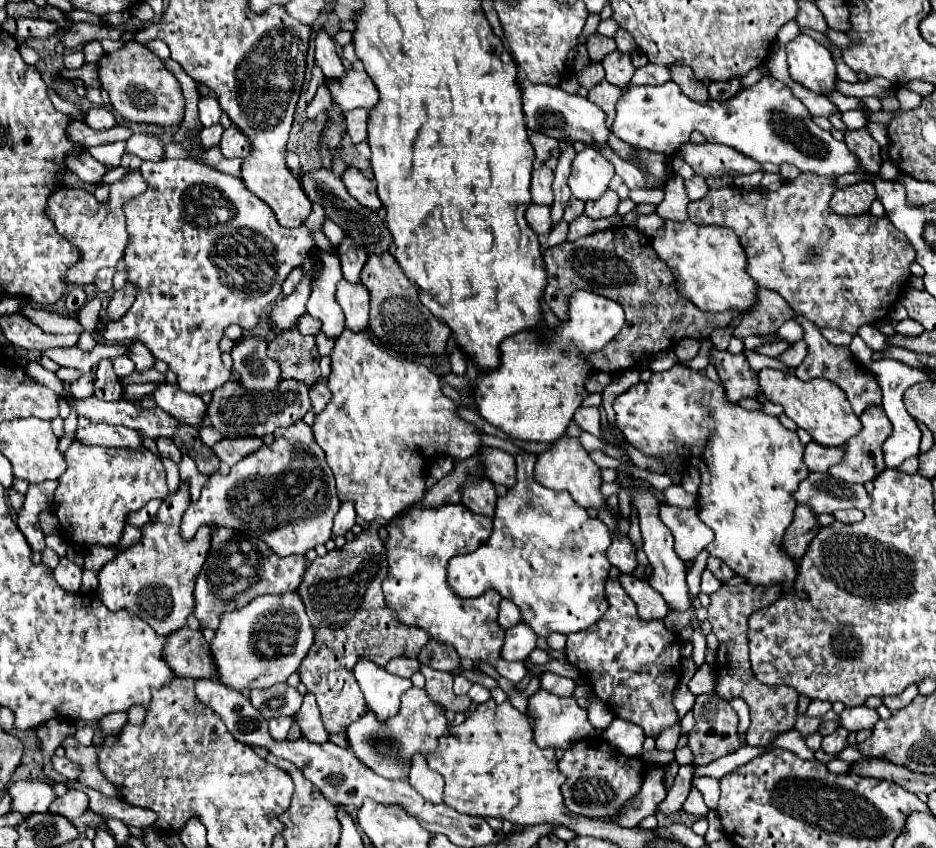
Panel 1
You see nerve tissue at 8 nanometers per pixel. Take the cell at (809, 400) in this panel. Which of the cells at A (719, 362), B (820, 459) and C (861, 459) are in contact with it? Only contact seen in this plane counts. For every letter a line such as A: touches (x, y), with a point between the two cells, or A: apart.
A: touches (758, 383)
B: touches (826, 446)
C: touches (854, 434)

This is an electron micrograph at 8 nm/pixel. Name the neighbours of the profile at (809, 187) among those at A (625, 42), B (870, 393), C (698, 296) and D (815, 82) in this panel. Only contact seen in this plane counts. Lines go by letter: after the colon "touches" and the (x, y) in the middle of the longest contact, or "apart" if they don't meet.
A: apart
B: touches (810, 321)
C: touches (739, 242)
D: apart

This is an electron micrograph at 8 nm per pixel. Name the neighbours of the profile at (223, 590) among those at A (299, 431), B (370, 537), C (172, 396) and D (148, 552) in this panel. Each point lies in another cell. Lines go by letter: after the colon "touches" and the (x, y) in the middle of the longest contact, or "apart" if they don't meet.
A: touches (260, 539)
B: touches (302, 576)
C: apart
D: touches (200, 570)

